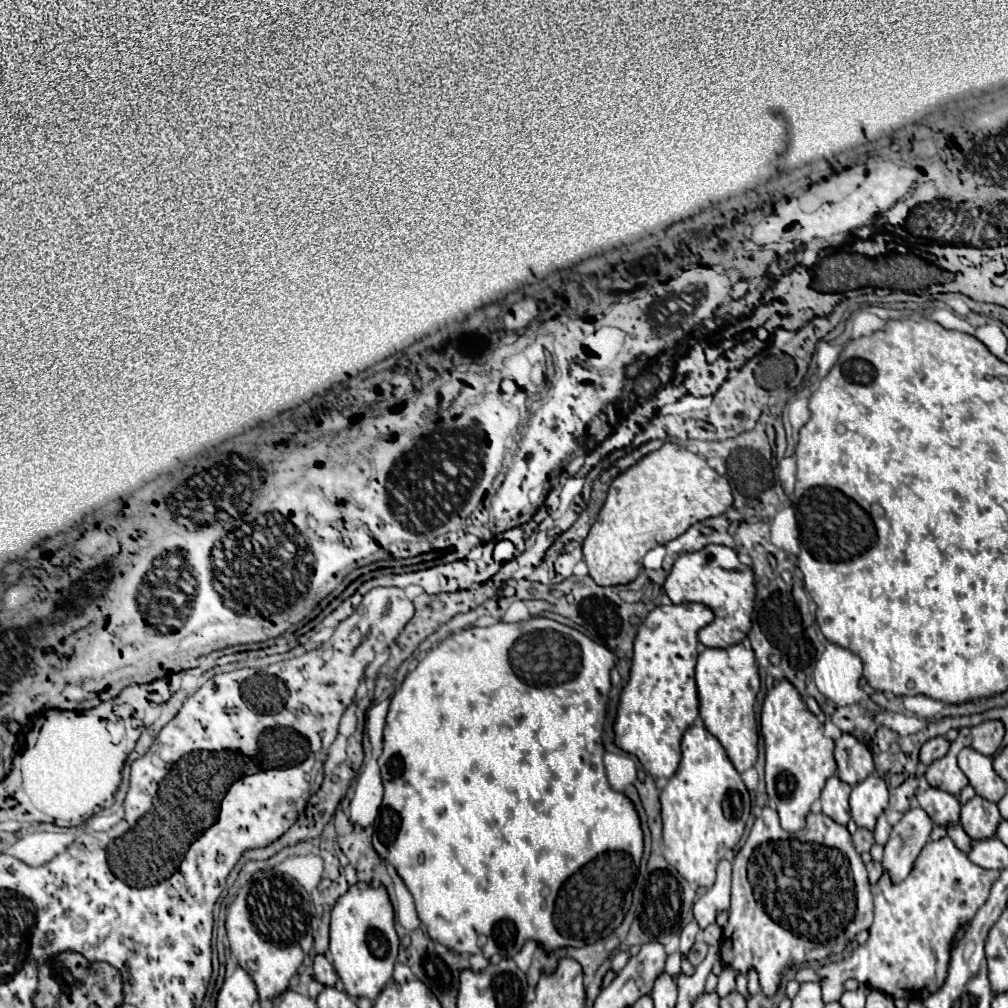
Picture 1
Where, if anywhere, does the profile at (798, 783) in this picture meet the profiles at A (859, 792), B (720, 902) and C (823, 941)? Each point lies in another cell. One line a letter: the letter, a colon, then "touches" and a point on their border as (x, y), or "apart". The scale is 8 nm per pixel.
A: apart
B: apart
C: touches (781, 824)

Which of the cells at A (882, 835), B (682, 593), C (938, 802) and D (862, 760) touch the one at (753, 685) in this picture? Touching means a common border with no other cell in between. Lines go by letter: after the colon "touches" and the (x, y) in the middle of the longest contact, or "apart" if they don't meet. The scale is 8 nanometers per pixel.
A: apart
B: touches (722, 646)
C: apart
D: apart

